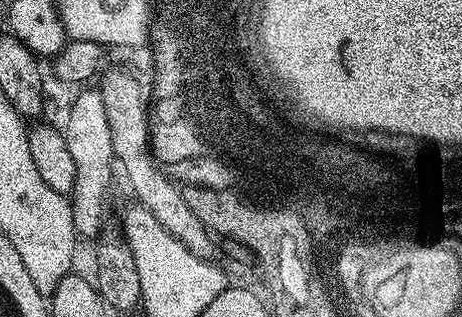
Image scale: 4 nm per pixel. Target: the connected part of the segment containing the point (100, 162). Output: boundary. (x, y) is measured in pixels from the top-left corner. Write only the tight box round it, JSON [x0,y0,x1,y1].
[66,93,113,236]

